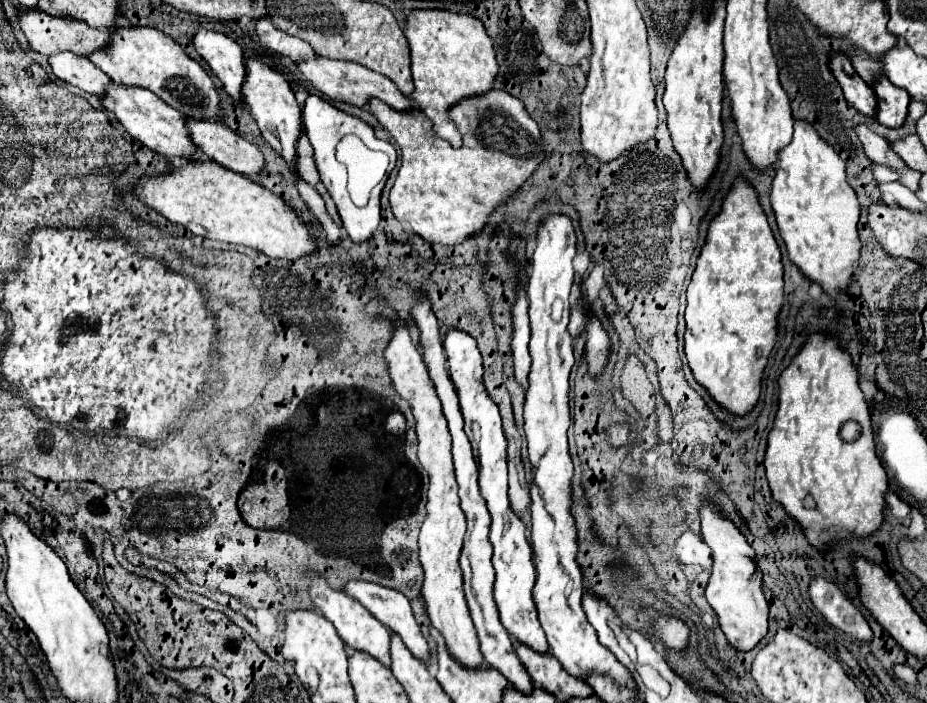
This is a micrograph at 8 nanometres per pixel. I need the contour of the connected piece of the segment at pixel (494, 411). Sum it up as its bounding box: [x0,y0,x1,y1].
[443,328,547,652]

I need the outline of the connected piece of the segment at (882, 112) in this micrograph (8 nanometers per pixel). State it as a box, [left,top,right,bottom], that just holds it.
[873,78,911,128]

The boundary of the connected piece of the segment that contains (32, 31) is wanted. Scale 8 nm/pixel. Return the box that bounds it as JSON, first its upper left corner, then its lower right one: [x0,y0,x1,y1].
[17,8,109,56]

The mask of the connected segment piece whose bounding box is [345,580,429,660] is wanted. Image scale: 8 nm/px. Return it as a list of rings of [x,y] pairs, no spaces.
[[[349,580],[347,586],[345,586],[345,592],[347,592],[351,598],[359,600],[379,622],[383,622],[387,628],[391,628],[393,632],[397,632],[397,634],[403,638],[405,646],[413,652],[413,656],[417,656],[419,660],[427,660],[427,658],[429,658],[427,640],[423,638],[421,628],[419,628],[419,624],[417,624],[415,618],[413,618],[411,604],[409,604],[409,600],[405,598],[405,594],[401,594],[401,592],[397,592],[397,590],[391,590],[391,588],[387,588],[387,586],[375,584],[375,582],[365,582],[365,580]]]

